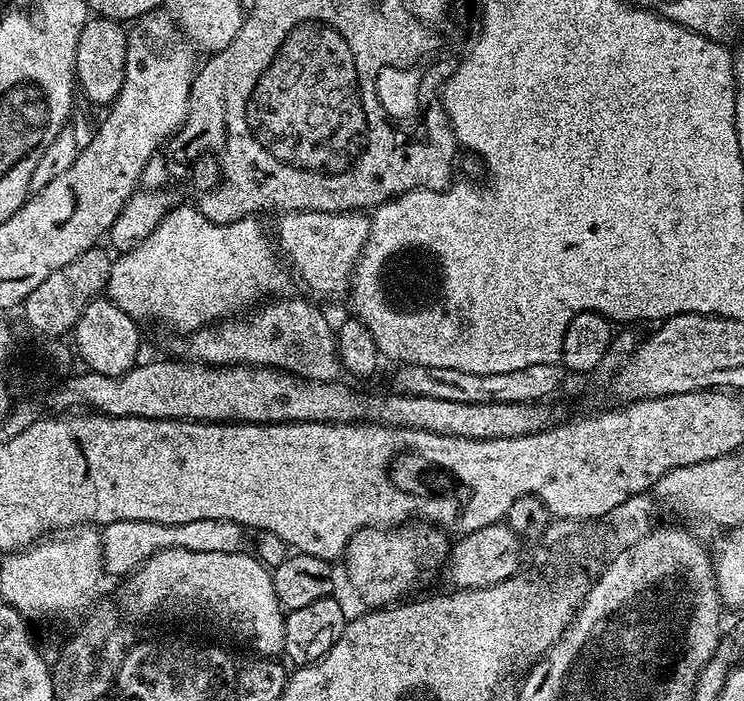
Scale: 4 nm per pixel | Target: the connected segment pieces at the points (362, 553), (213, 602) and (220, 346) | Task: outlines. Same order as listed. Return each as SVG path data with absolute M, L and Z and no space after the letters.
M423 522L394 528L363 528L348 543L348 576L368 606L395 605L401 598L411 597L423 580L432 580L445 571L450 555L448 539L445 529Z
M162 549L161 552L154 553L147 561L136 568L133 576L131 577L131 588L128 592L128 596L132 599L132 604L141 612L142 615L148 616L151 612L168 612L171 608L177 608L180 612L193 612L196 616L205 616L208 620L213 620L216 624L221 624L222 627L228 628L228 632L236 640L241 640L244 644L249 644L251 651L258 656L266 656L269 658L276 658L284 651L284 617L286 615L285 609L280 607L278 602L278 594L274 594L274 582L272 581L271 571L265 565L261 564L259 559L255 555L247 554L244 550L230 553L206 553L199 550L188 549Z
M276 298L268 302L273 304L260 306L265 308L257 307L248 314L253 316L225 318L197 328L187 337L187 359L209 366L279 368L302 380L339 381L342 365L340 353L336 351L334 324L308 300L280 299L284 298Z

